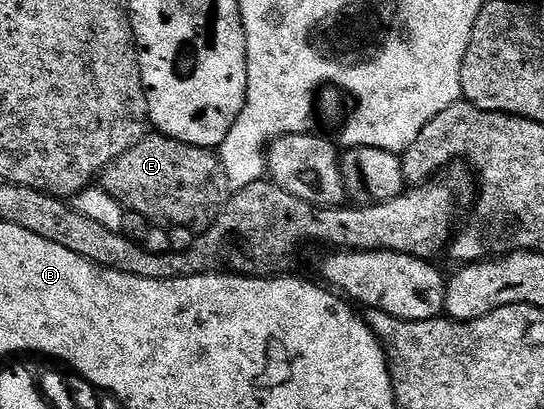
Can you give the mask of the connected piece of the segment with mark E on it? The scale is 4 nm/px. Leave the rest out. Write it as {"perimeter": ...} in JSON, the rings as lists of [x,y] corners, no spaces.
{"perimeter":[[[148,134],[121,158],[113,161],[101,173],[101,187],[128,212],[141,214],[153,226],[163,230],[184,228],[202,234],[215,224],[215,220],[231,201],[233,185],[225,174],[225,164],[218,151],[186,144],[162,134]]]}

